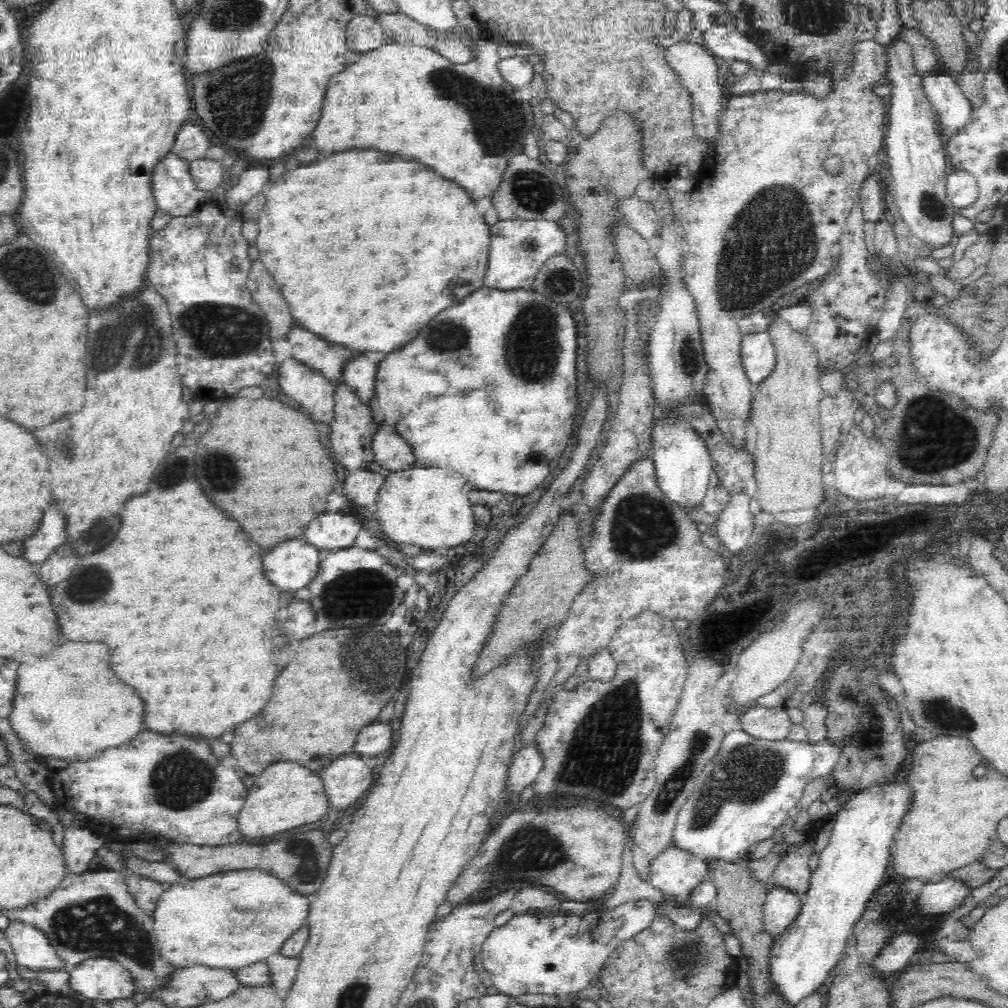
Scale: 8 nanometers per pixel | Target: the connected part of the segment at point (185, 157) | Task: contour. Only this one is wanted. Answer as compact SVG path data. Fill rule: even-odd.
M186 123L176 136L176 142L172 148L172 154L186 163L205 158L211 143L200 125Z

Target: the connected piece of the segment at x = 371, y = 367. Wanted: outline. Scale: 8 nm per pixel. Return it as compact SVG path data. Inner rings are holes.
M364 353L362 358L356 358L352 364L344 368L344 382L361 400L362 404L370 407L376 396L376 376L379 363L368 359Z

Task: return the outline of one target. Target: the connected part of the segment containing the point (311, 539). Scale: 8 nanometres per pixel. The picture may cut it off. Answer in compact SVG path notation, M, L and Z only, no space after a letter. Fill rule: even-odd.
M324 512L312 518L304 530L304 540L318 550L348 548L360 532L360 522L351 515Z

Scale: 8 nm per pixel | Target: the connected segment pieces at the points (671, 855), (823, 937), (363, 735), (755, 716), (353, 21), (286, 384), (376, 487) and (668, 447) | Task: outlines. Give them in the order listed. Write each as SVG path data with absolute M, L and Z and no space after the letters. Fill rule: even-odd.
M673 845L664 850L662 854L652 862L651 885L658 889L667 899L671 901L688 902L694 894L694 890L698 889L704 882L709 879L708 866L701 860L698 860L681 850L675 850Z
M908 778L873 782L854 792L836 812L829 842L819 854L802 908L770 951L770 971L780 993L792 1003L816 990L842 958L846 942L872 896L884 885L894 838L914 806Z
M372 722L358 734L358 742L354 746L354 754L360 759L371 763L392 746L392 730L390 725L381 722Z
M756 704L739 715L738 721L739 728L758 741L784 740L791 723L786 710L781 707L764 707L761 704Z
M353 16L347 24L345 37L347 48L366 53L380 48L387 41L382 25L371 16Z
M291 357L282 362L278 382L287 397L306 407L306 414L314 422L331 426L336 416L335 388L330 387L325 378Z
M358 470L356 474L348 475L344 495L346 495L356 506L366 508L366 506L376 506L376 500L386 478L379 473L370 470Z
M664 420L662 426L654 424L654 452L652 460L656 465L658 484L666 496L686 508L692 508L700 504L704 493L707 491L708 477L711 473L711 458L704 443L687 430L683 422L669 422Z

